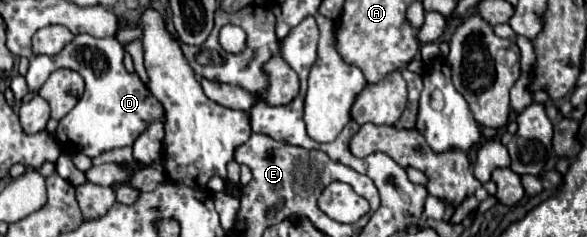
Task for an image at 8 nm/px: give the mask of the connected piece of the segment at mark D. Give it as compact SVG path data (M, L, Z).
M76 35L60 55L36 55L30 59L30 67L26 73L26 83L30 91L38 91L48 75L56 69L72 69L84 77L85 90L75 107L59 121L56 139L70 153L84 153L88 157L98 157L104 151L132 145L138 135L152 123L160 119L164 109L158 99L144 87L136 73L128 73L122 65L124 45L116 37L92 37L92 35Z

